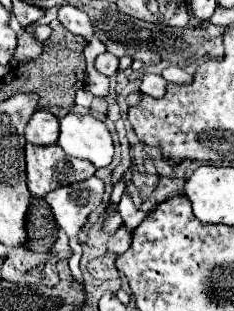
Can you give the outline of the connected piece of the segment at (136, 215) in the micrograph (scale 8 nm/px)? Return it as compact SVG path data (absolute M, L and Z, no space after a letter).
M125 193L125 195L121 197L121 201L119 201L119 215L123 217L123 223L127 225L127 229L133 231L153 209L157 209L157 205L159 205L159 203L155 203L149 211L141 211L141 209L137 209L137 207L133 205L133 199L129 197L129 193Z

